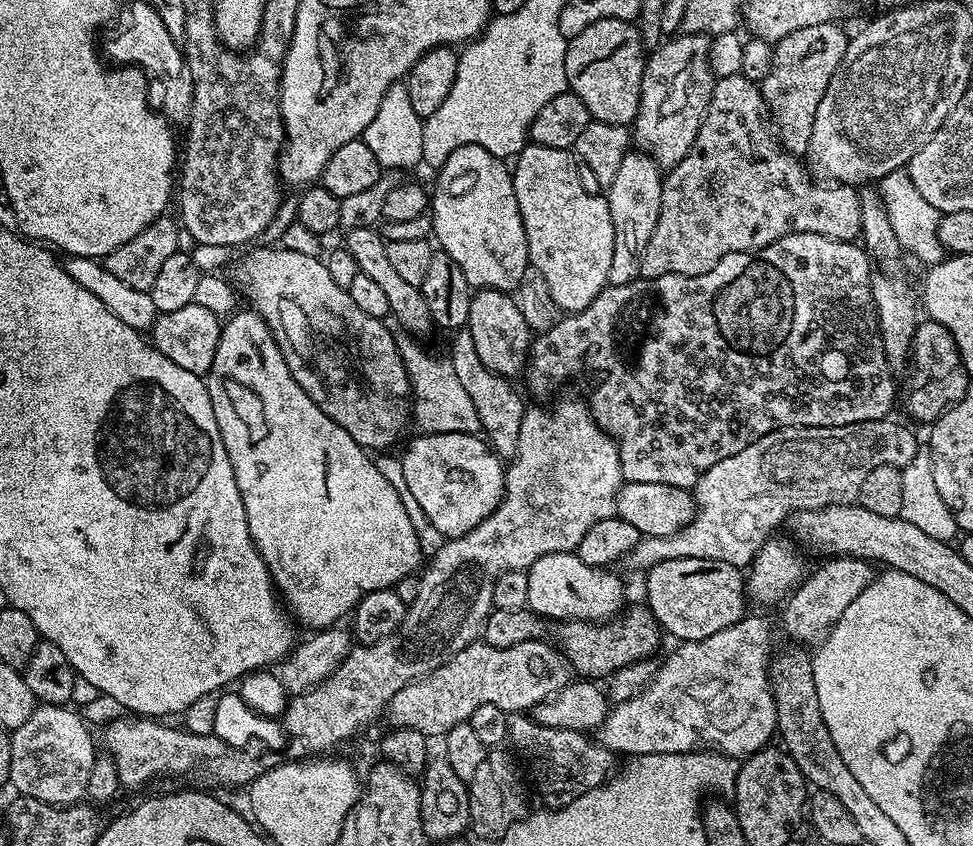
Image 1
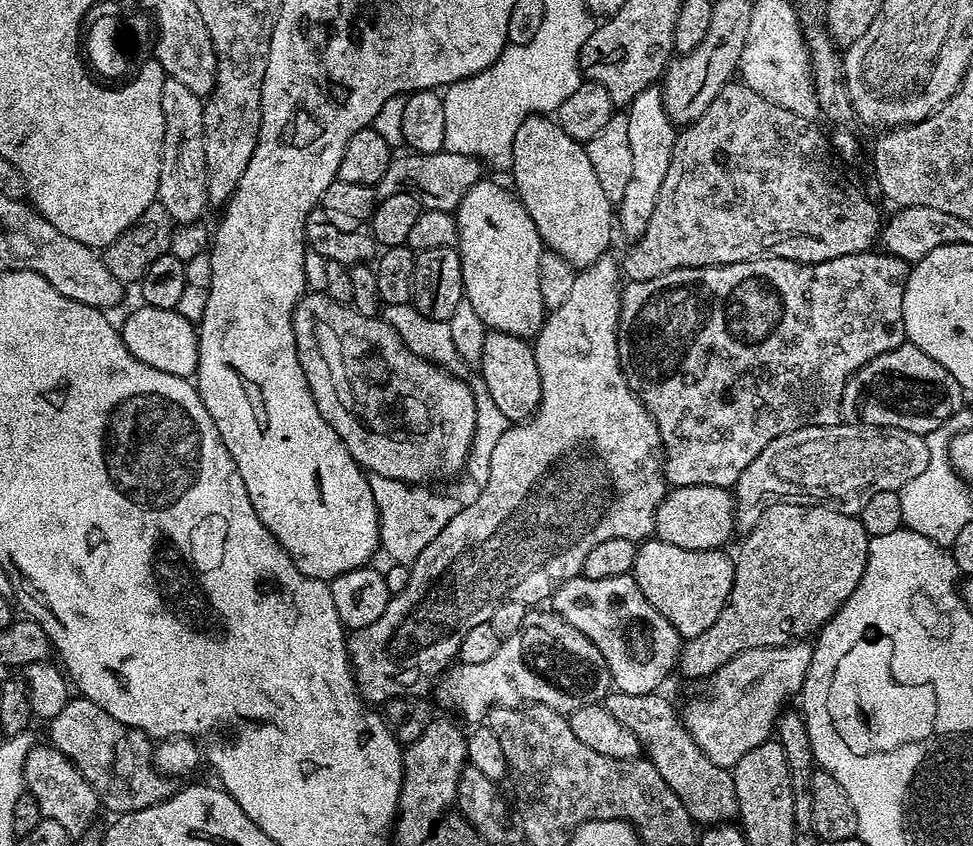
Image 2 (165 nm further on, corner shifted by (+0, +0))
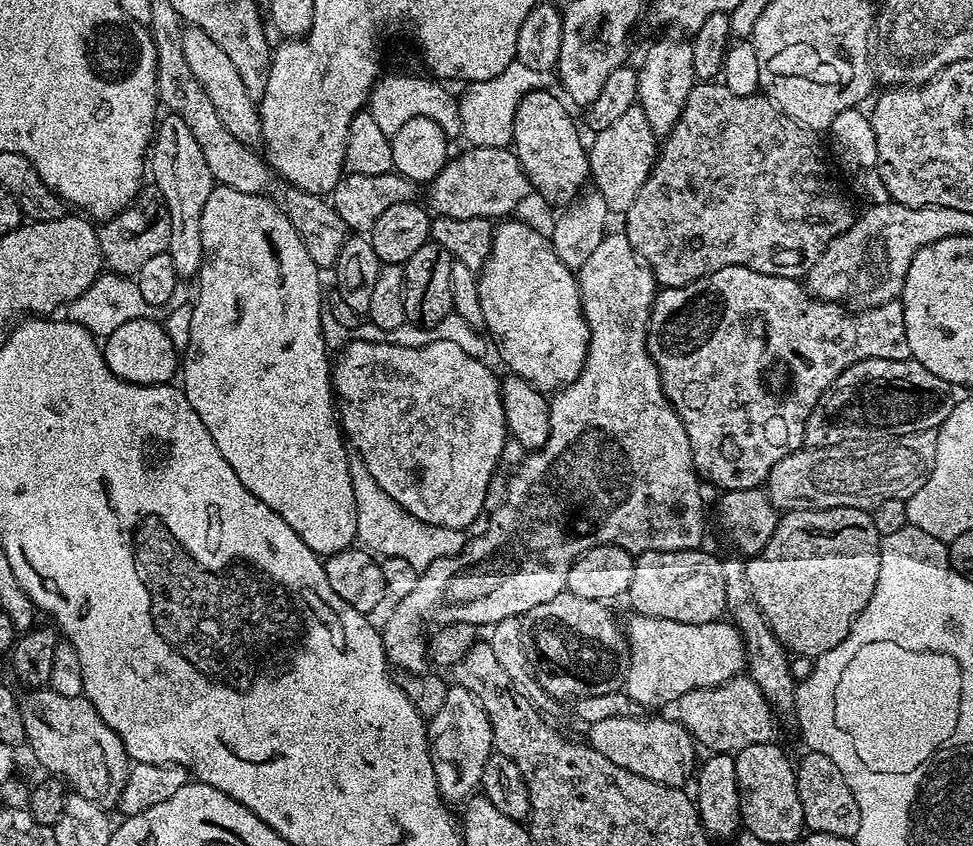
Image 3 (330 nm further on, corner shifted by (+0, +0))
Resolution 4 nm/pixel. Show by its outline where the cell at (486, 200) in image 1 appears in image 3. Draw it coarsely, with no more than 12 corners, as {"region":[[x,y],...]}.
{"region":[[516,219],[478,276],[511,375],[552,394],[588,356],[577,273]]}

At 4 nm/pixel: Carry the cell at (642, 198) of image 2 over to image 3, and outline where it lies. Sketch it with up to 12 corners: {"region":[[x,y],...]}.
{"region":[[684,38],[660,40],[639,65],[637,101],[667,136],[698,83]]}

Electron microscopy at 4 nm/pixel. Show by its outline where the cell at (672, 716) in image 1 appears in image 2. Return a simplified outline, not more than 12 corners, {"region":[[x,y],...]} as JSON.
{"region":[[813,645],[746,650],[682,708],[729,770],[773,739]]}

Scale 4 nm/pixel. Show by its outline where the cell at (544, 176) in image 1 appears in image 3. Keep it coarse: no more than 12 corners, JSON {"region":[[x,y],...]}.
{"region":[[554,93],[520,99],[511,147],[531,191],[567,206],[590,180],[586,140]]}

